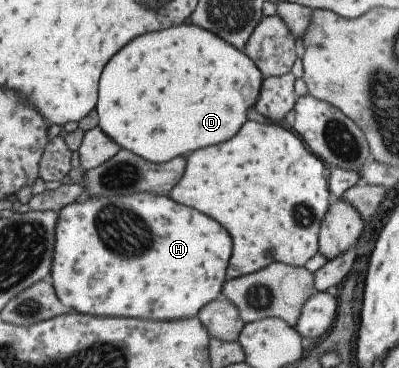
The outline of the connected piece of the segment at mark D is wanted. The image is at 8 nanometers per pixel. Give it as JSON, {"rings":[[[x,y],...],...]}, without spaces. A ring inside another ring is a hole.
{"rings":[[[183,23],[178,27],[168,27],[158,31],[143,33],[140,37],[134,37],[122,49],[116,51],[102,68],[97,83],[97,102],[95,110],[98,115],[98,127],[121,148],[135,153],[143,160],[152,164],[162,164],[178,156],[187,156],[189,153],[211,145],[216,145],[231,138],[240,126],[247,120],[248,109],[254,107],[257,100],[263,75],[254,65],[254,62],[244,53],[227,44],[221,37],[214,35],[207,29],[190,23]]]}

